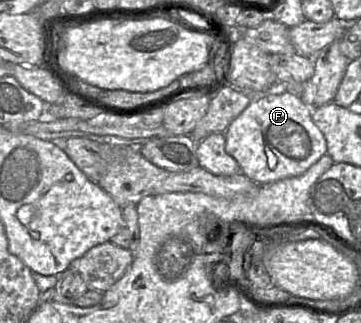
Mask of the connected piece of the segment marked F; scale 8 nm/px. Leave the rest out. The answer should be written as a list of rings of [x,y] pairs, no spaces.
[[[287,91],[257,96],[224,135],[227,153],[239,163],[242,173],[260,185],[302,175],[327,151],[325,137],[312,120],[311,108]]]

